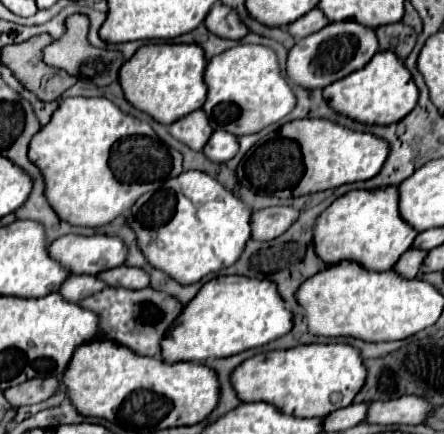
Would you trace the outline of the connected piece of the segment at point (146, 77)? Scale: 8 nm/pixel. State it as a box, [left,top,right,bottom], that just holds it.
[121,45,207,125]

